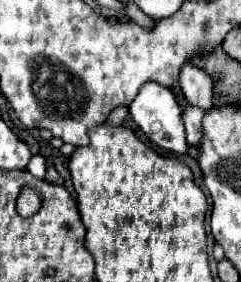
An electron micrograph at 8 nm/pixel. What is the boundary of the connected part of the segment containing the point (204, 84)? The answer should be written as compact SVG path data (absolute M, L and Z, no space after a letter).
M184 64L180 68L180 90L192 106L202 110L212 108L212 78L198 66Z

